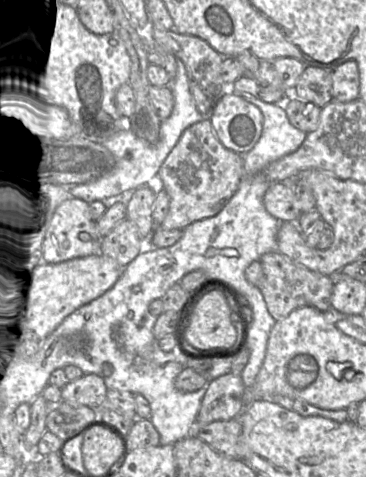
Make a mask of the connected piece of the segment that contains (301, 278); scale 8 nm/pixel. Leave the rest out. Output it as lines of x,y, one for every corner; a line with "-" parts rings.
269,252
260,258
263,277
258,283
269,313
278,321
299,307
314,307
320,311
331,308
331,295
334,278
312,271
290,257
279,253

